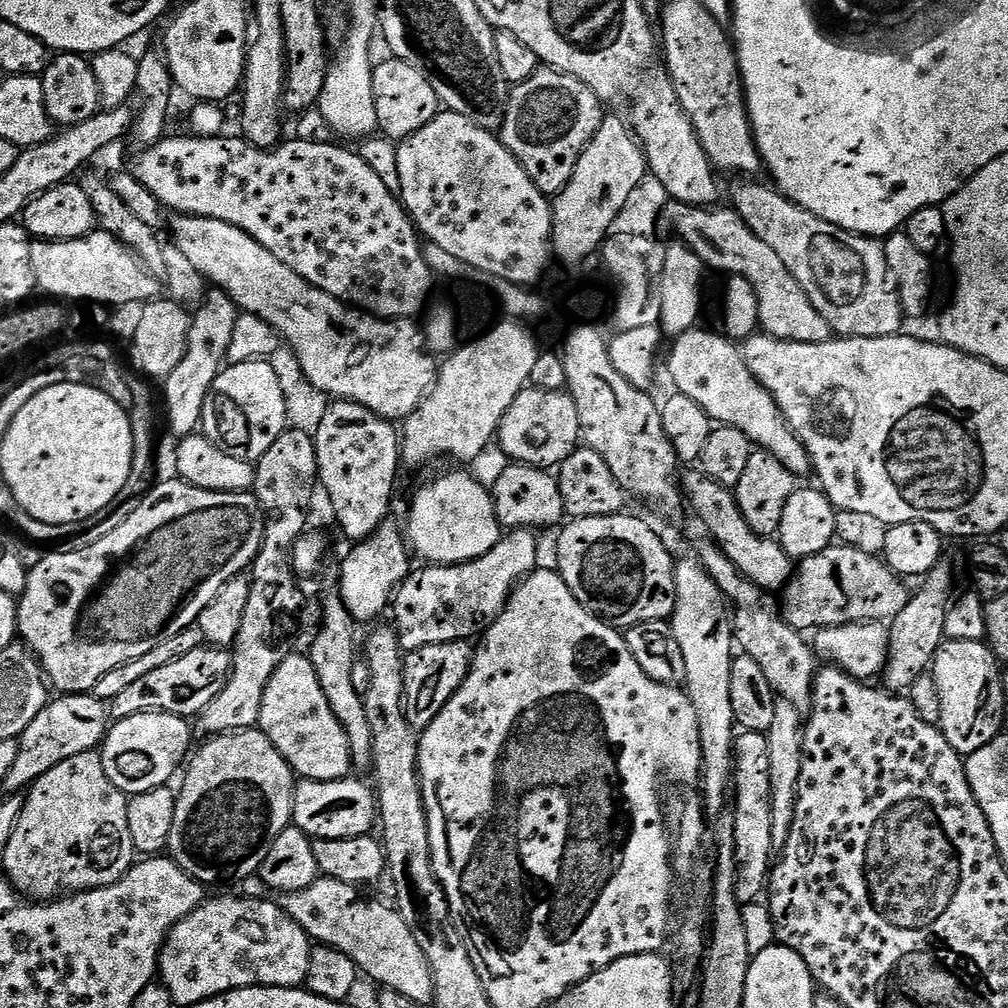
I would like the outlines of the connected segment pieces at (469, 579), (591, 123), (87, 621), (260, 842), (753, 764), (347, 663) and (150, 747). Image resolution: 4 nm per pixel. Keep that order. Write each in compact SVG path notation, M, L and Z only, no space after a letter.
M518 528L501 535L500 541L484 556L468 560L464 564L434 564L420 566L420 569L409 571L408 577L400 583L390 604L390 616L394 621L396 637L405 653L422 650L422 646L445 644L455 640L471 641L479 637L489 624L500 617L502 610L508 604L512 592L525 576L535 572L537 533L530 528Z
M541 67L533 76L526 78L526 82L515 85L509 91L508 105L504 115L504 125L498 130L500 141L508 147L510 154L520 160L520 165L530 174L534 186L545 196L552 198L570 182L574 174L574 166L578 158L584 153L584 148L594 138L600 124L606 115L605 105L578 78L567 76L565 72L558 72L555 68Z
M179 478L171 479L165 484L157 483L152 491L141 496L135 507L131 509L133 512L129 511L117 523L116 528L110 530L110 534L97 536L95 540L85 543L83 546L73 547L76 548L73 552L52 552L49 556L42 557L36 565L34 563L31 565L26 590L18 597L18 626L16 630L19 639L39 660L49 685L57 693L91 693L98 678L102 678L102 674L110 674L110 670L114 670L114 666L134 662L134 658L142 658L142 654L154 650L154 646L182 634L182 630L193 627L199 621L202 610L206 610L206 606L210 606L210 602L214 602L214 598L218 598L218 590L222 590L222 586L226 586L226 582L230 582L230 578L247 573L251 569L252 561L256 559L264 537L264 511L260 509L255 495L251 491L211 492L195 488L192 484L185 484Z
M259 727L244 728L241 732L226 732L222 736L214 736L203 742L205 744L200 749L197 747L191 753L190 759L183 769L183 772L185 771L184 785L179 785L178 788L174 826L170 826L170 838L166 852L179 868L186 870L186 874L193 876L199 884L211 886L211 884L232 884L235 880L247 882L259 873L262 862L266 862L266 854L270 854L270 846L274 846L274 838L278 838L278 834L282 834L282 830L286 830L292 824L292 799L298 780L286 762L286 758L282 758L282 754L278 754L278 750L272 745L270 738L266 738L266 734L261 732Z
M741 731L736 737L734 807L737 816L734 831L734 842L737 844L736 892L738 902L743 905L759 901L765 895L774 867L774 845L770 838L770 746L763 732Z
M332 590L324 596L324 621L320 624L320 633L312 640L312 649L306 652L314 670L318 674L318 682L322 682L322 694L326 694L326 702L330 702L330 710L334 710L334 718L342 722L350 742L352 763L357 769L371 769L372 766L372 731L370 718L366 718L366 706L361 689L356 689L356 680L352 671L358 660L358 640L356 644L356 628L352 616L346 610L344 600L339 591Z
M143 712L115 721L102 741L100 752L106 778L110 778L110 782L114 782L114 786L118 786L118 790L129 797L146 790L165 787L171 781L168 779L175 774L176 767L178 772L185 763L193 747L192 732L188 729L188 724L185 717L165 712Z

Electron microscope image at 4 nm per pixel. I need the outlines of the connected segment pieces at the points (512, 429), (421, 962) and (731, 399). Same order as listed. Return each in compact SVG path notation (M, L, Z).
M531 386L524 389L514 398L510 410L500 423L498 444L517 464L529 464L531 468L555 469L581 443L578 406L567 391L551 392Z
M321 878L301 892L283 893L278 903L281 910L304 931L309 941L346 954L346 958L350 958L350 962L354 962L363 975L365 972L374 983L380 984L379 986L394 990L398 994L406 994L406 998L410 998L410 1002L418 1006L431 1005L434 982L430 962L426 962L426 954L422 954L422 946L418 946L414 934L410 934L410 926L402 922L402 914L397 912L395 907L388 905L387 908L376 900L356 900L356 892L357 889L351 884L331 878Z
M697 326L691 332L675 337L671 343L668 372L676 383L675 391L686 394L686 398L694 398L717 425L742 430L757 449L774 454L774 458L778 458L778 462L797 478L809 475L807 450L785 422L776 399L758 383L754 374L750 374L743 351L728 336L719 331L707 332L703 326Z

